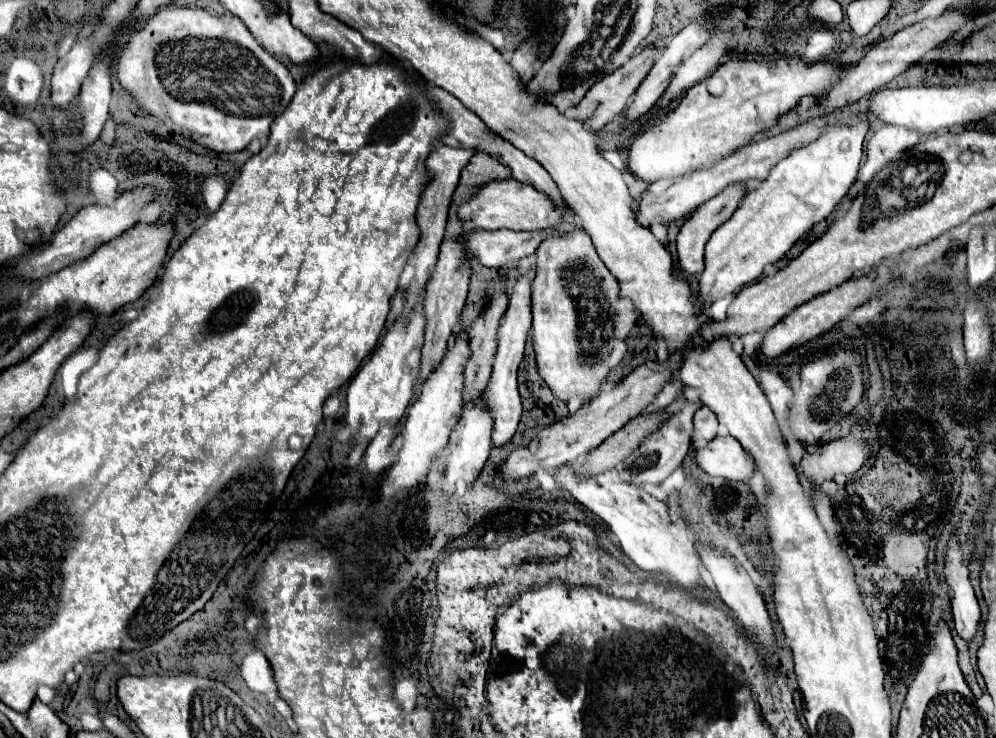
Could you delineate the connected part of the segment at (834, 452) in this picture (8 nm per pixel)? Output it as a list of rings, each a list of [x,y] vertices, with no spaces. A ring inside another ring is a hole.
[[[858,422],[850,436],[828,442],[822,446],[820,454],[804,454],[798,464],[802,474],[818,488],[822,480],[832,480],[836,474],[846,478],[854,476],[870,458],[870,450],[862,436],[864,422]]]

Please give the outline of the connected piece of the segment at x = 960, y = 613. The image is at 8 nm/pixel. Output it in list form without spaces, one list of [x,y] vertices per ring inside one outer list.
[[[952,532],[950,540],[946,544],[944,576],[946,576],[946,584],[948,584],[956,632],[964,640],[970,640],[980,622],[980,606],[974,596],[970,578],[968,578],[968,568],[964,564],[964,550],[960,546],[956,532]]]

